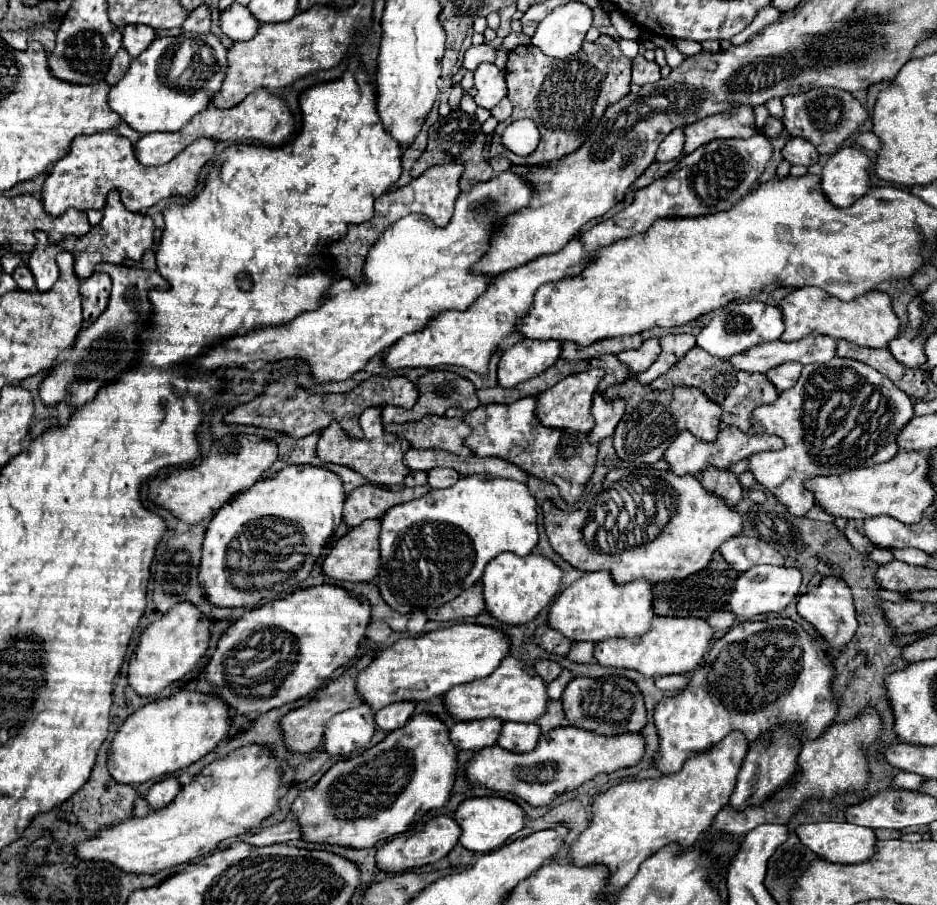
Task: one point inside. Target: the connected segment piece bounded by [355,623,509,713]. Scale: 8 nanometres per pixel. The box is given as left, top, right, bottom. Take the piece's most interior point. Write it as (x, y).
(419, 668)

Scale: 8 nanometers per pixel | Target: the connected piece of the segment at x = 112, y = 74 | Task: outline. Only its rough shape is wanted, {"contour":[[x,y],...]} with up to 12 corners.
{"contour":[[119,49],[111,59],[105,83],[115,83],[125,75],[131,57]]}

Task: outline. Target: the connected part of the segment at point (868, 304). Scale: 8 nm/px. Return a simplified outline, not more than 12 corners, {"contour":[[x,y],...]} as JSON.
{"contour":[[783,297],[783,343],[829,335],[879,349],[899,333],[891,297]]}

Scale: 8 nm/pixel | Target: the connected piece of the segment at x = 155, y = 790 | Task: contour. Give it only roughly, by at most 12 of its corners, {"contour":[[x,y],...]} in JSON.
{"contour":[[167,777],[147,791],[151,809],[161,809],[181,789],[175,777]]}

